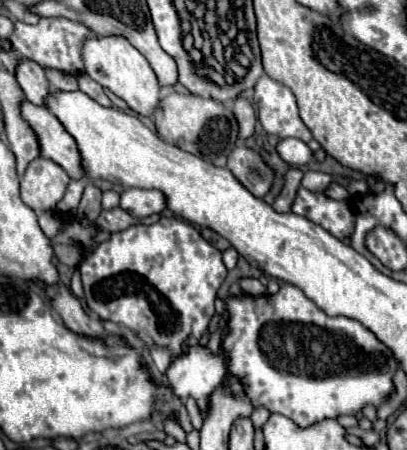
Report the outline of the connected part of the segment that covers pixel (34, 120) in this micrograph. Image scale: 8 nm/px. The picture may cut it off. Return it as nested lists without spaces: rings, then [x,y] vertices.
[[[23,102],[21,112],[39,138],[41,158],[49,158],[57,162],[73,180],[83,178],[85,168],[83,168],[83,158],[77,148],[77,142],[63,128],[57,116],[51,114],[45,106],[35,106],[31,102]]]

